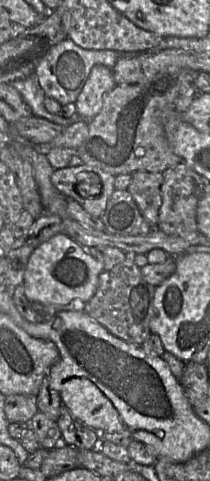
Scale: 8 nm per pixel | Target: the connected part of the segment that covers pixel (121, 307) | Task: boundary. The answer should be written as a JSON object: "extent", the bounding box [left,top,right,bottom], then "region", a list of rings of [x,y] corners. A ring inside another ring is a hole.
{"extent":[83,255,155,346],"region":[[[127,255],[124,262],[99,275],[96,292],[84,303],[83,311],[114,336],[141,346],[152,333],[150,321],[155,314],[153,304],[155,288],[142,278],[141,268]]]}

